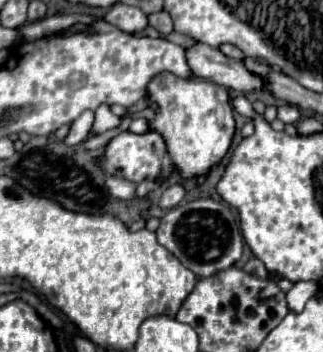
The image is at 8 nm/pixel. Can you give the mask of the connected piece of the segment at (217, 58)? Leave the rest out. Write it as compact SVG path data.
M195 42L193 46L185 48L187 64L191 64L191 72L197 78L211 80L225 88L237 92L251 92L261 90L261 78L251 74L241 60L227 58L221 50L211 48L207 44Z

